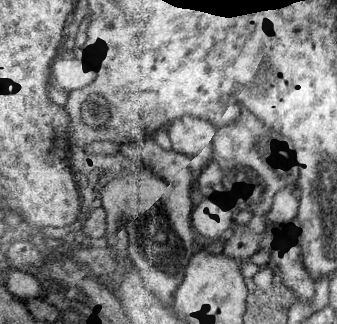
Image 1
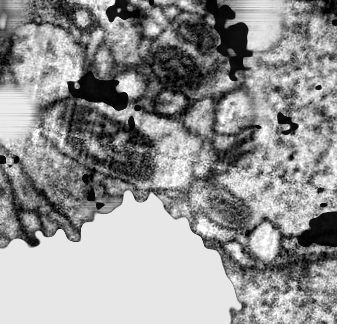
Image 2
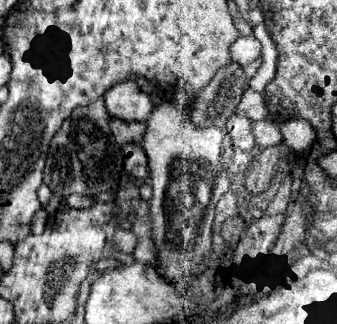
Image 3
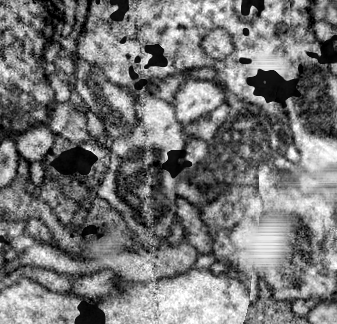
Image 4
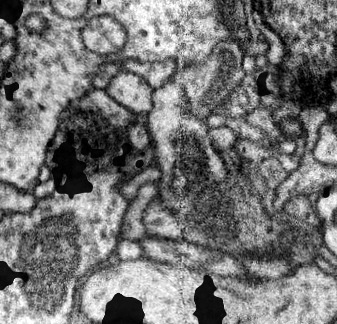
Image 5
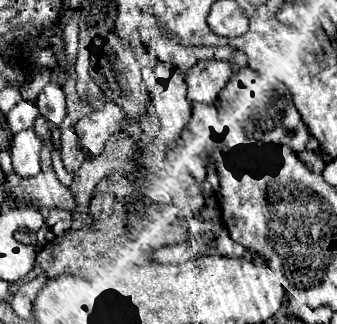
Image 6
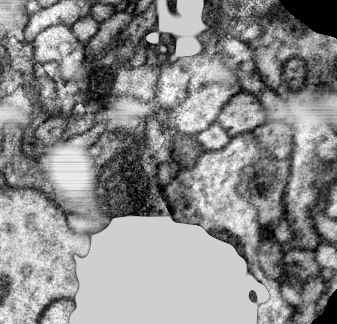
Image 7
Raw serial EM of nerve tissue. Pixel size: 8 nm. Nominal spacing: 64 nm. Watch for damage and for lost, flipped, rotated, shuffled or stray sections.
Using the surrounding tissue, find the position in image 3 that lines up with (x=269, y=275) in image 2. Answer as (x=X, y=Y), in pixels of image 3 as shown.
(x=277, y=40)

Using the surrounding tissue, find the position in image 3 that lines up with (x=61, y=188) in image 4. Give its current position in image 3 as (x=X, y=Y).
(x=272, y=181)

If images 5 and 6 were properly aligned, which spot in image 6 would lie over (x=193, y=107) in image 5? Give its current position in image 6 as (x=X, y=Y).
(x=140, y=106)

